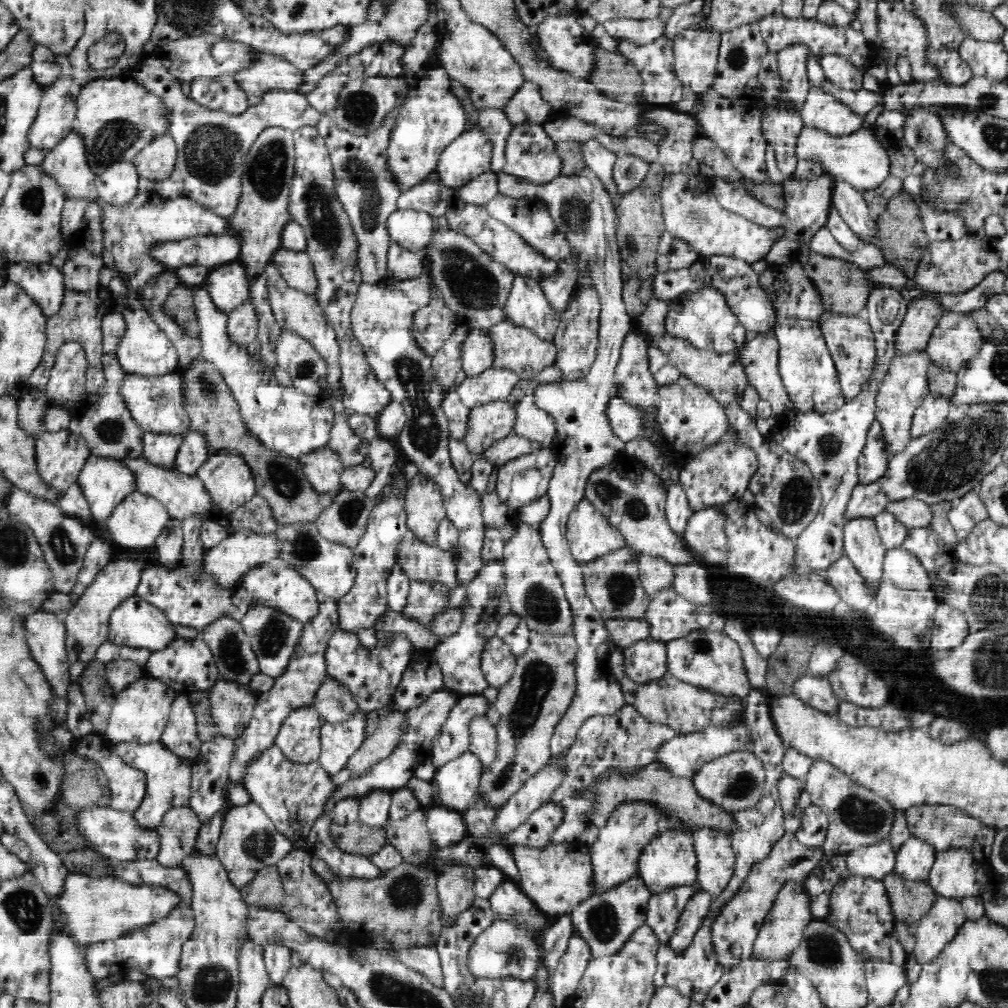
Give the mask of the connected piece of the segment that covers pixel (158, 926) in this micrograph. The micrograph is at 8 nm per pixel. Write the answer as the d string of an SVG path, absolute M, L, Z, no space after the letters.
M183 905L178 909L164 921L140 926L113 939L87 942L83 948L83 957L88 970L98 980L109 978L112 974L124 974L126 970L132 969L146 970L154 979L176 976L183 944L190 940L195 930L191 908Z

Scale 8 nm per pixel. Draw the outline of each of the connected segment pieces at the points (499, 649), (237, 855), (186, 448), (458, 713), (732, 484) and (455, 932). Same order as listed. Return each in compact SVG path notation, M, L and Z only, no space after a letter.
M498 637L492 638L482 656L482 672L490 688L500 691L514 676L517 657Z
M253 801L244 806L228 806L222 817L222 828L216 850L222 863L230 873L230 879L241 887L264 867L275 866L293 853L305 851L301 844L278 830L268 814Z
M196 433L185 434L185 442L178 450L172 470L188 478L196 476L198 468L205 463L208 457L206 443L202 437L198 437Z
M465 695L448 711L444 724L430 739L435 768L468 751L470 720L485 711L481 695Z
M727 435L724 441L712 451L707 451L692 460L690 464L678 472L678 483L686 493L687 505L690 510L700 512L706 510L719 502L726 502L730 499L740 499L743 492L747 489L747 480L753 474L757 464L754 451L748 447L738 447L732 441L732 435Z
M475 898L472 906L468 909L469 910L461 916L458 925L452 929L444 929L434 944L441 958L444 988L450 991L450 993L454 993L454 995L466 990L476 980L466 968L466 955L476 935L480 934L496 916L491 910L490 901L482 900L481 898Z

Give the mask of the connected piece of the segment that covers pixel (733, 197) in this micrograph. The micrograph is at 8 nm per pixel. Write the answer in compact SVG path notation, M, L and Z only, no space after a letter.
M713 178L713 190L720 204L732 214L738 214L765 230L774 231L780 227L780 211L747 196L747 192L741 188L741 181L732 183Z

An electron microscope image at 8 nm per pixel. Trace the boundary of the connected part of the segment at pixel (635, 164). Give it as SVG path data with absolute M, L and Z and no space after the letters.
M620 153L612 169L615 190L620 194L630 192L643 180L649 164L634 155Z

